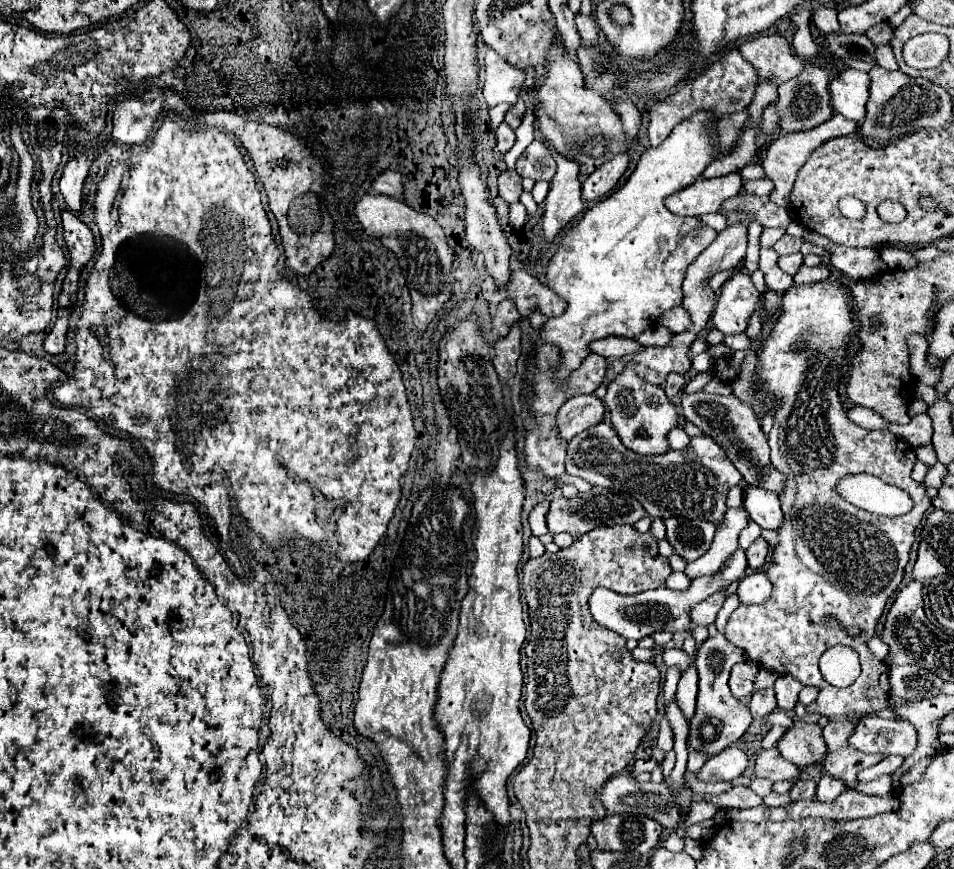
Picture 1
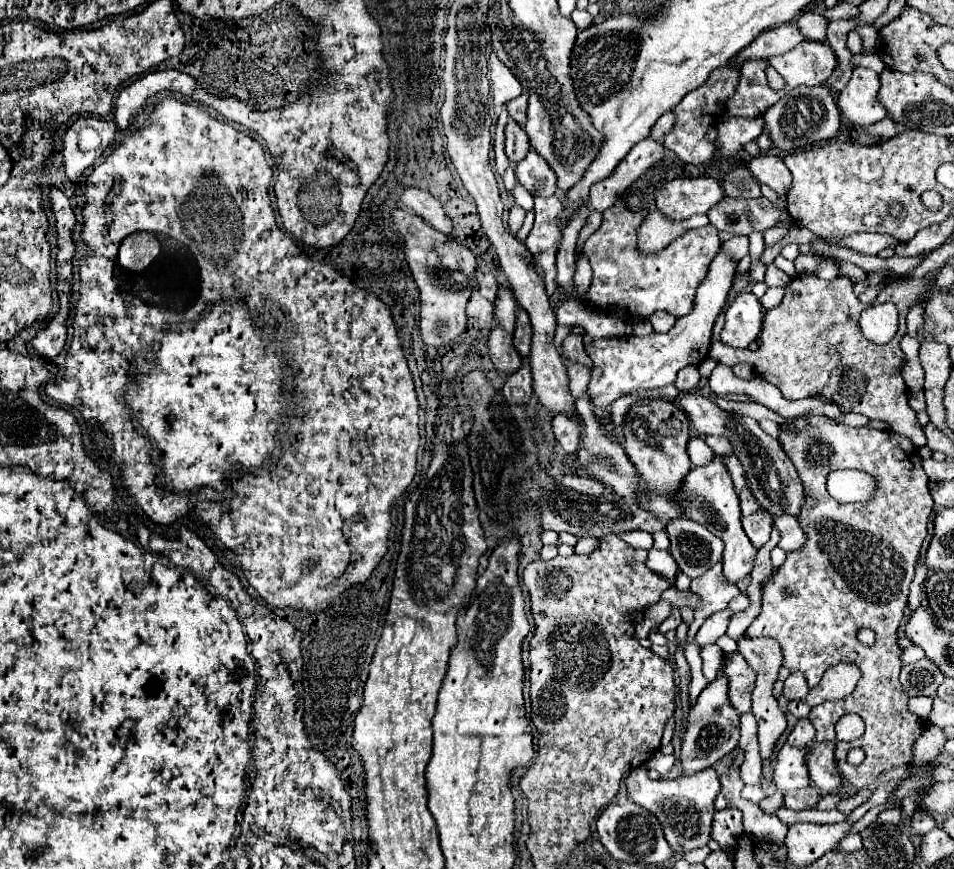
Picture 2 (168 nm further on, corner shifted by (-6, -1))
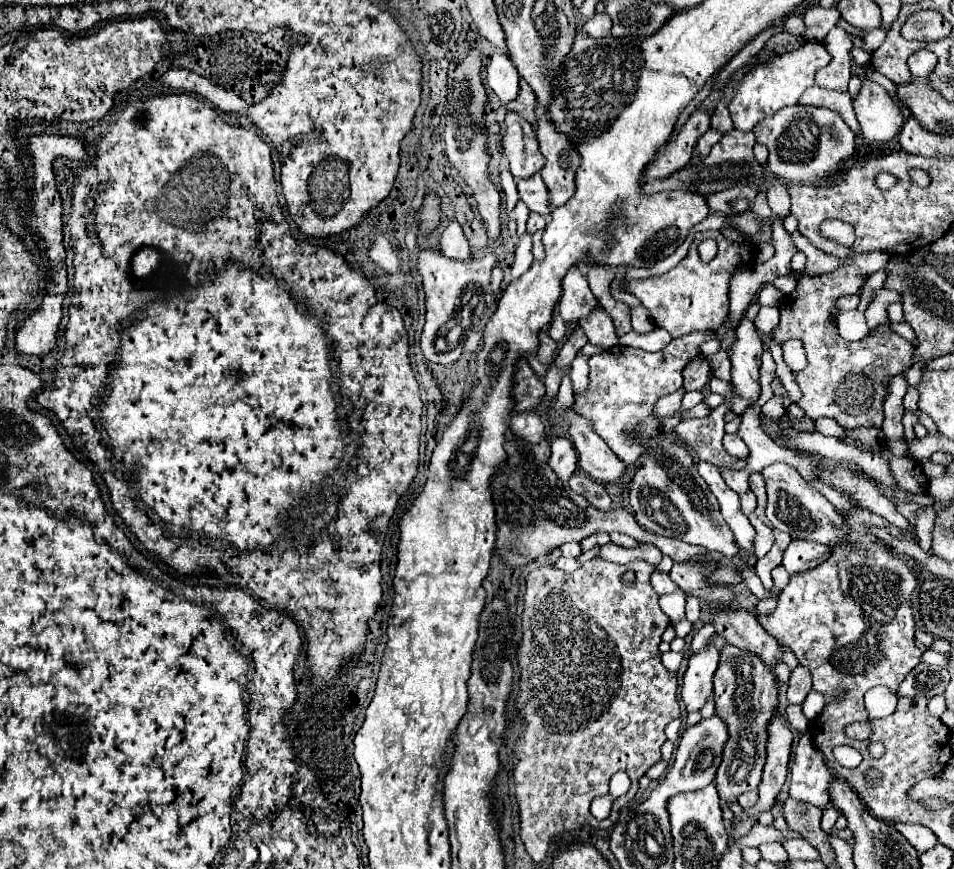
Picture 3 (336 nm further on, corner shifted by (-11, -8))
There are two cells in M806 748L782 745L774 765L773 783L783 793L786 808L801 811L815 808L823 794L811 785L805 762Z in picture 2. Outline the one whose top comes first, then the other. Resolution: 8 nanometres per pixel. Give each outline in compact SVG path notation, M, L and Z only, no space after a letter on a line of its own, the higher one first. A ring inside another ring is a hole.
M782 745L774 765L773 783L781 793L802 789L811 784L805 762L806 748Z
M810 784L808 787L802 789L783 793L783 804L786 808L795 811L811 809L815 808L822 796L821 791Z

